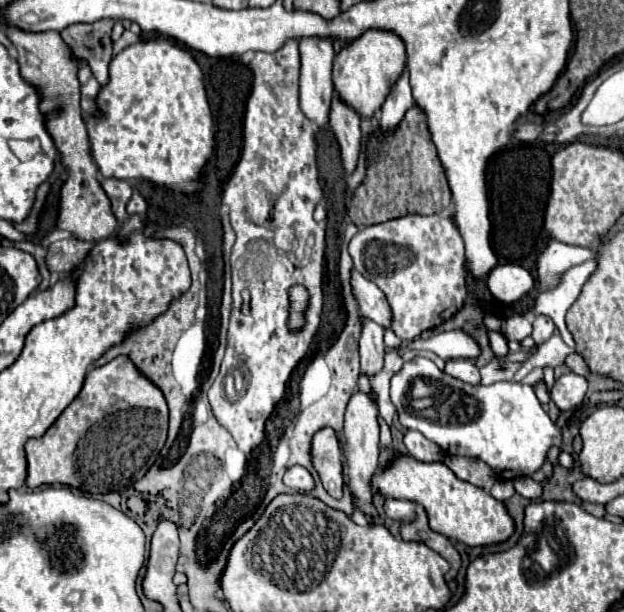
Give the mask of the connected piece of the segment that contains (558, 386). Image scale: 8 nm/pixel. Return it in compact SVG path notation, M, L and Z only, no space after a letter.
M564 374L556 380L554 388L550 390L550 398L554 400L554 404L564 412L564 410L572 410L576 408L584 394L586 394L586 388L588 388L588 382L586 378L580 378L578 374Z

